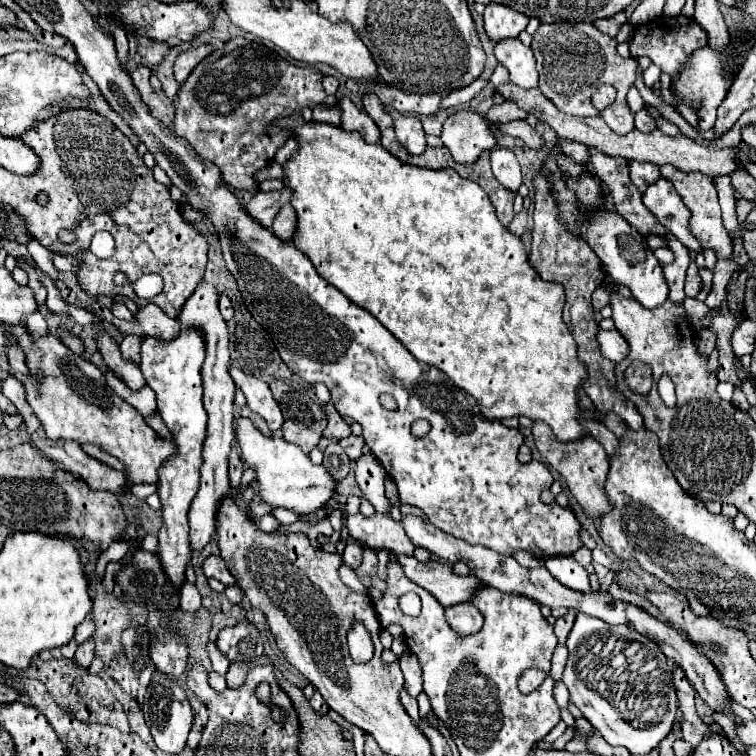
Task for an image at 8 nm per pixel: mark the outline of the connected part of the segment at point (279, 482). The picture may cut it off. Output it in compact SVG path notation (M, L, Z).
M235 419L235 437L241 449L243 463L255 471L259 497L271 507L285 507L295 513L313 513L323 507L335 489L335 481L323 465L313 465L311 459L297 447L281 437L263 435L249 419Z

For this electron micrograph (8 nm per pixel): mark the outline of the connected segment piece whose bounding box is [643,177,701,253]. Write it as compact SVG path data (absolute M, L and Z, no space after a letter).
M659 177L655 183L651 183L643 193L643 203L647 205L647 209L651 209L651 213L659 219L661 225L673 231L673 235L687 249L700 253L700 244L695 243L695 239L691 239L691 231L687 231L689 211L669 179Z

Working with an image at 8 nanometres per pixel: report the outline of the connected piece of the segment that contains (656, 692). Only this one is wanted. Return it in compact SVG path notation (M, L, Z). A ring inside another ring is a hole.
M577 613L575 625L567 639L567 649L569 659L563 671L563 683L569 689L571 703L577 705L583 717L595 727L597 733L603 735L609 745L623 745L631 751L631 755L645 755L669 735L677 715L677 693L669 661L651 639L639 635L639 631L633 627L611 627L587 613Z

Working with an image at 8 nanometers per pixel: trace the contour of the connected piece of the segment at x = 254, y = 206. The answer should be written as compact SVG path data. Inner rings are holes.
M283 187L281 191L267 191L267 193L257 191L255 197L245 205L245 211L253 219L257 219L263 227L269 229L275 215L279 213L279 209L283 205L287 205L289 201L291 201L291 189L287 189L287 187Z

